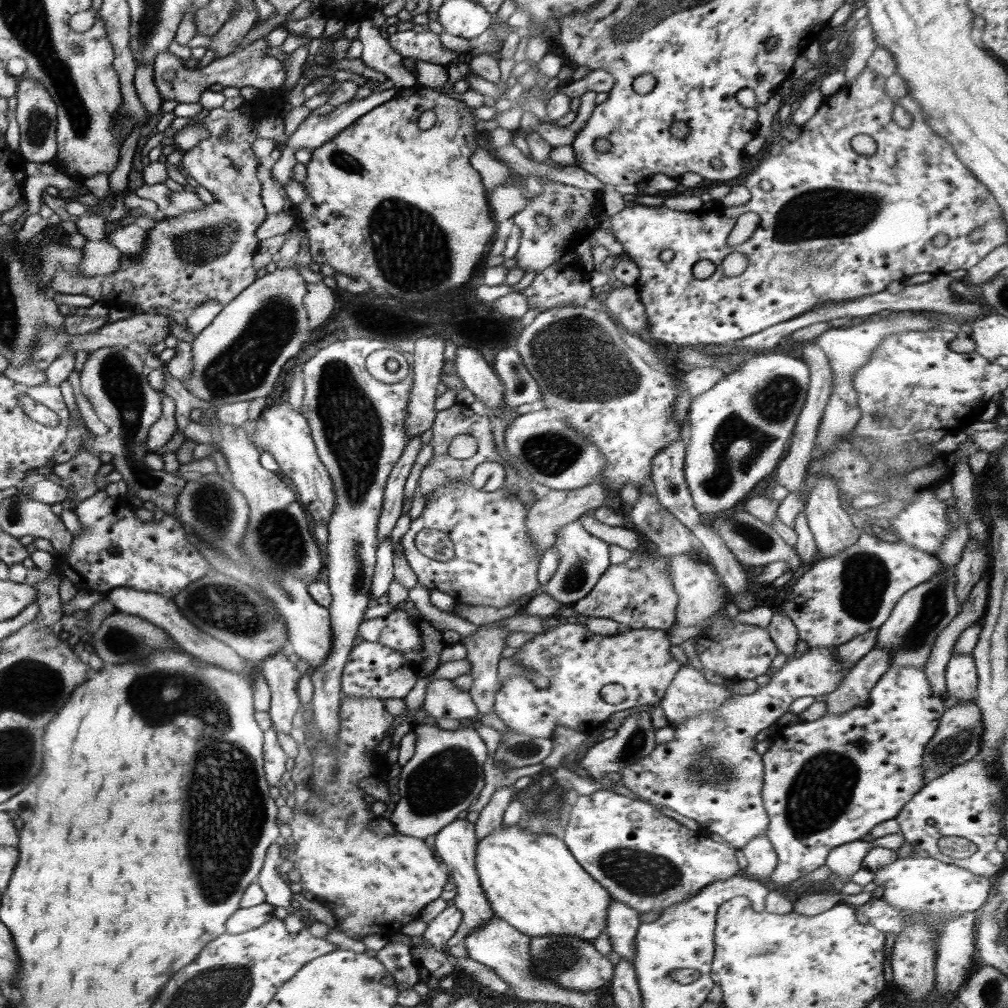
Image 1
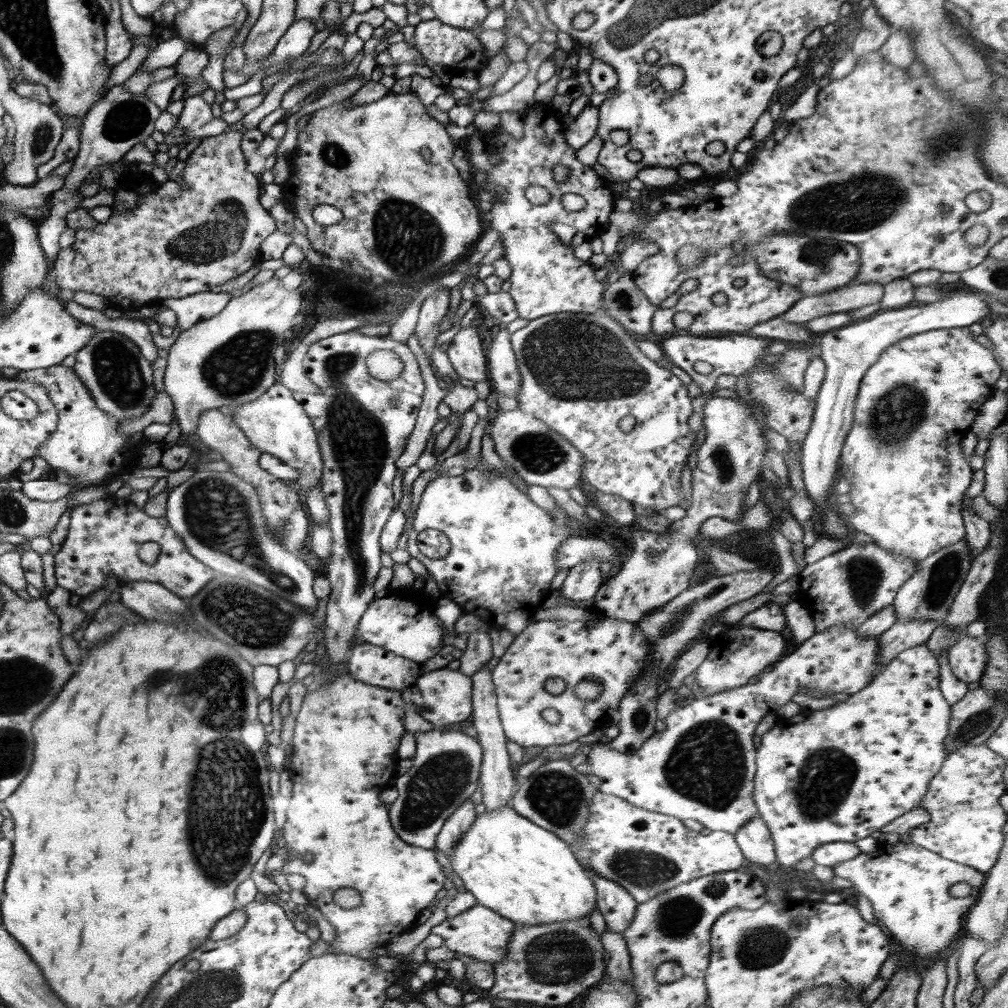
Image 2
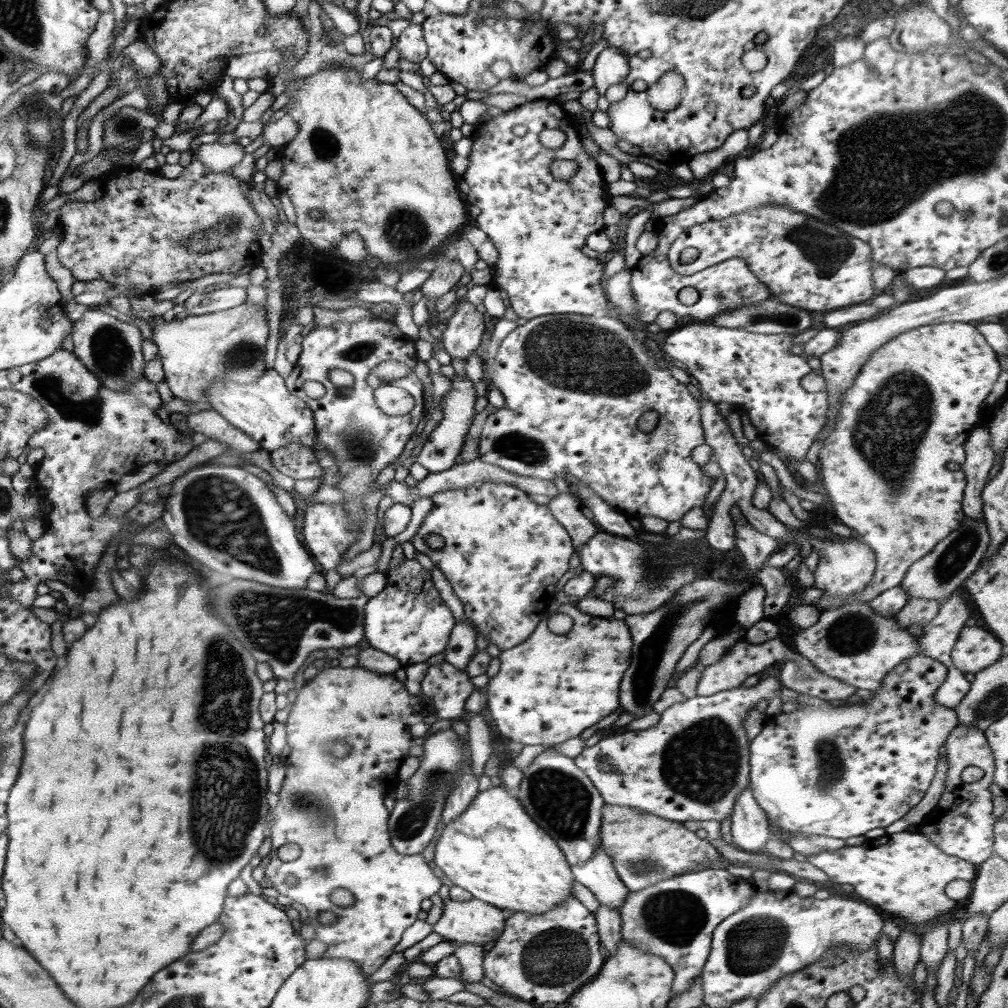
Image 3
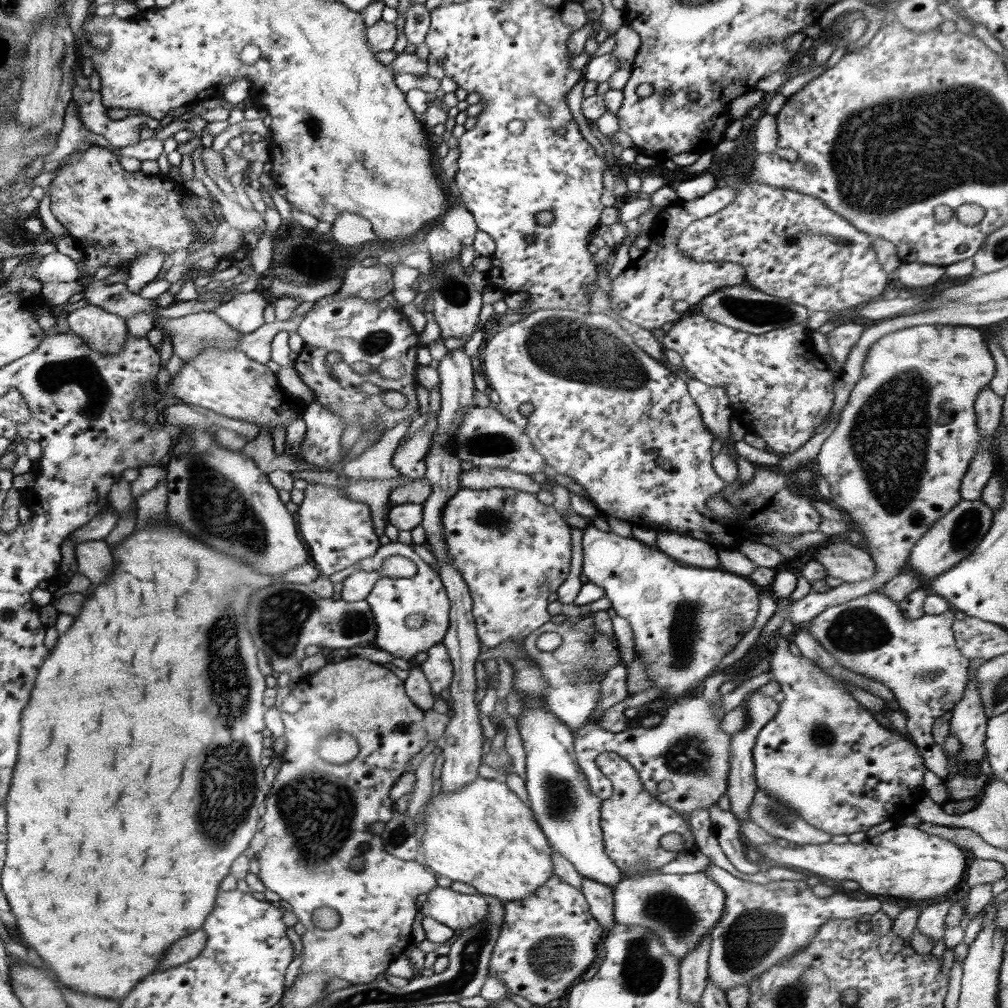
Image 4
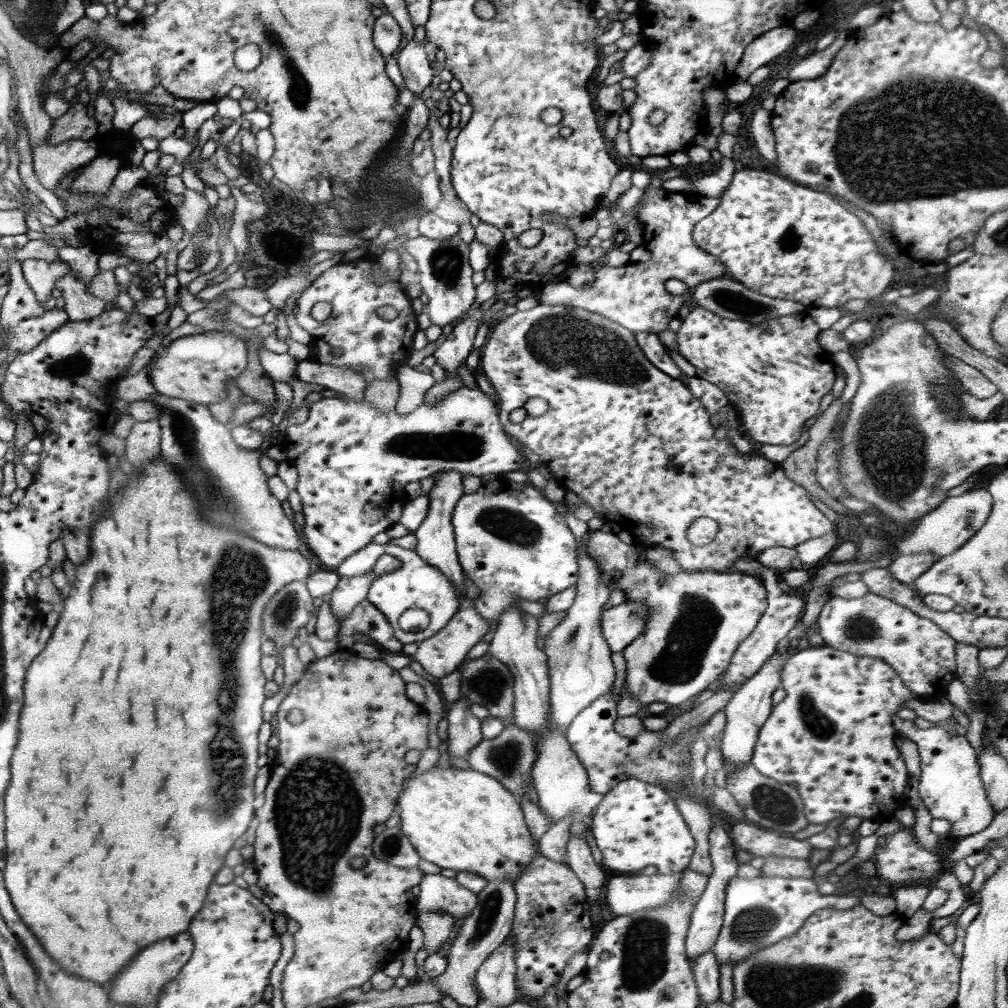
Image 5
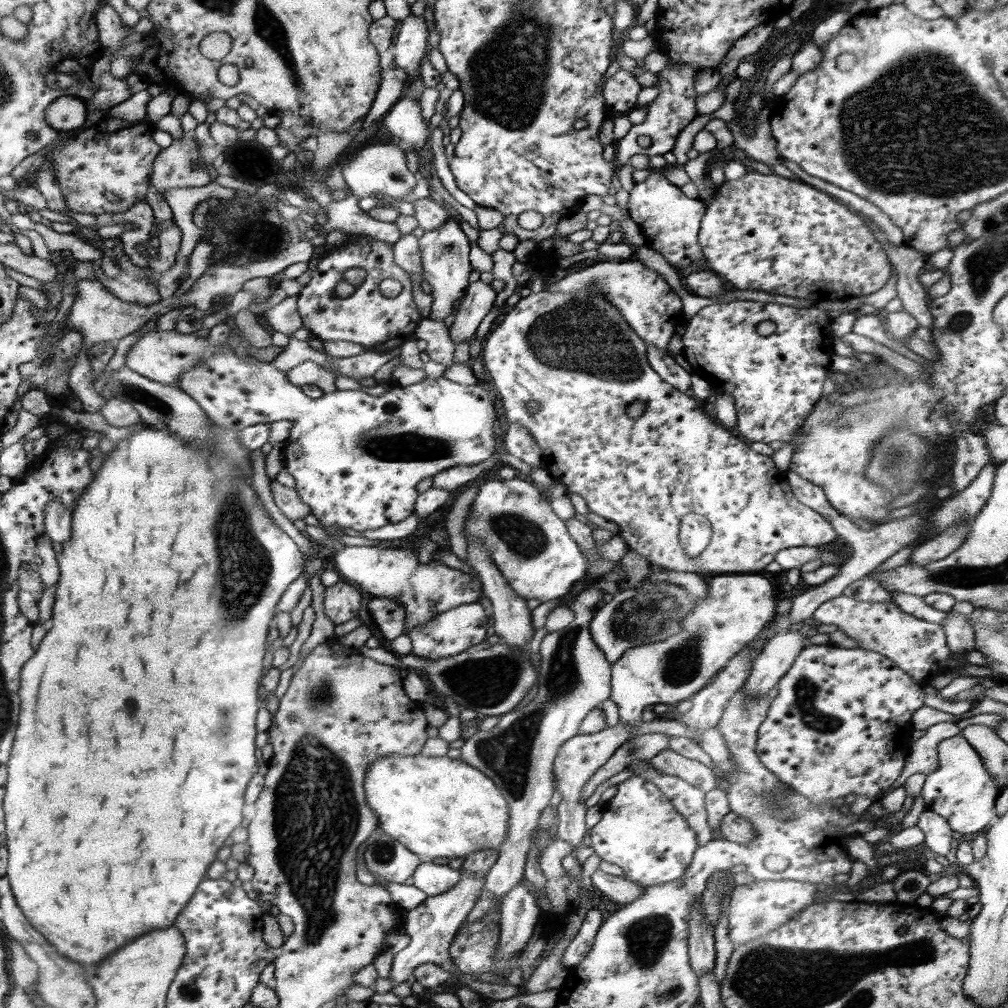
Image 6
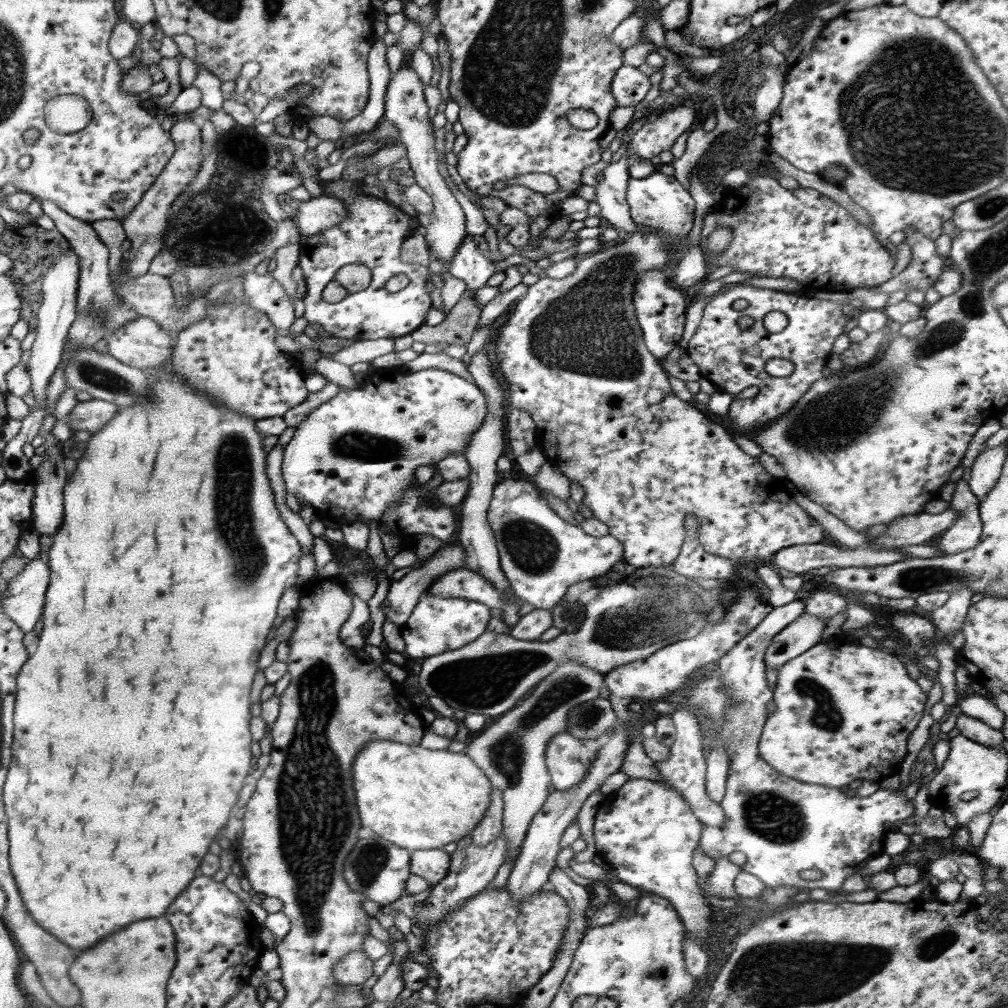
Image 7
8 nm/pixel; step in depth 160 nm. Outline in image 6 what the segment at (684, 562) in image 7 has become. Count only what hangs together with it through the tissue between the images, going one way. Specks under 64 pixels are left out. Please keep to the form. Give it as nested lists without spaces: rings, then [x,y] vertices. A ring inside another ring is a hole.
[[[696,513],[684,515],[679,526],[679,543],[691,558],[700,556],[712,536],[711,522]]]

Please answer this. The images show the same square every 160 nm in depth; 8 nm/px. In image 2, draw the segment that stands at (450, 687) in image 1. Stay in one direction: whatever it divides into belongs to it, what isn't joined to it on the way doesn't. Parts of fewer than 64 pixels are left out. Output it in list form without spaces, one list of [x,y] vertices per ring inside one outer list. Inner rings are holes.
[[[447,667],[433,672],[426,672],[417,678],[414,689],[416,699],[421,704],[421,710],[435,728],[448,729],[456,723],[468,723],[473,712],[471,703],[472,680],[459,670],[450,670]]]

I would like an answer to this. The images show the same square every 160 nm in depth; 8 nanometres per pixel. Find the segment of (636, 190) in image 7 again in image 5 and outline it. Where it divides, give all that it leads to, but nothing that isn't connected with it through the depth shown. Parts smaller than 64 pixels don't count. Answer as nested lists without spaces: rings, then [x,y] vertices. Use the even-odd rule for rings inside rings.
[[[661,187],[644,188],[642,201],[636,215],[642,224],[641,246],[650,251],[651,258],[645,262],[629,262],[623,267],[612,267],[605,263],[595,273],[591,286],[574,288],[565,280],[536,288],[539,303],[552,307],[578,307],[597,313],[617,322],[633,333],[651,332],[657,334],[668,329],[668,323],[679,318],[682,305],[690,302],[690,295],[701,282],[727,274],[725,266],[716,257],[692,243],[694,228],[699,220],[714,213],[719,198],[706,198],[698,193],[681,193],[664,190]],[[678,278],[688,289],[683,296],[669,294],[664,287],[666,280]]]

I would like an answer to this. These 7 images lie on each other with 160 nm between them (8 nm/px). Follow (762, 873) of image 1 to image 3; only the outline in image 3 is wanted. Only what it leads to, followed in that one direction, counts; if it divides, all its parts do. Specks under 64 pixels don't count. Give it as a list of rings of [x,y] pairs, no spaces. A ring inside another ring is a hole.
[[[744,789],[733,806],[731,835],[733,844],[746,852],[766,852],[765,846],[771,838],[766,813],[754,799],[752,789]]]

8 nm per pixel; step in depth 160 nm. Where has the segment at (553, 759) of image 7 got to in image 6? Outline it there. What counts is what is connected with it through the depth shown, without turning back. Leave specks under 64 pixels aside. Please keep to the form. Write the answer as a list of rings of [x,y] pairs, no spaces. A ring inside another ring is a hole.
[[[677,717],[673,720],[652,720],[652,722],[638,722],[636,728],[616,724],[613,728],[605,727],[600,732],[594,734],[576,734],[561,744],[560,750],[553,762],[553,774],[555,775],[556,792],[560,792],[561,801],[556,805],[557,808],[557,838],[565,840],[572,848],[577,848],[579,844],[588,839],[588,832],[585,825],[585,814],[587,808],[585,801],[582,800],[582,790],[586,782],[600,766],[602,766],[613,754],[629,741],[633,734],[642,736],[643,734],[654,734],[655,732],[667,734],[668,736],[684,736],[693,738],[693,732],[684,728]]]

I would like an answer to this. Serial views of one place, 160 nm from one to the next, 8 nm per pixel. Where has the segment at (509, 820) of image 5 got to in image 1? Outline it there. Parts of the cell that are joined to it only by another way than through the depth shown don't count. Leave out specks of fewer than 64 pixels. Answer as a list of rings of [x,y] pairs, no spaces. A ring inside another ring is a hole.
[[[518,823],[501,826],[477,841],[475,859],[480,886],[494,914],[520,933],[529,937],[577,936],[592,943],[606,929],[607,908],[612,901],[610,893],[580,866],[560,835],[534,834]]]

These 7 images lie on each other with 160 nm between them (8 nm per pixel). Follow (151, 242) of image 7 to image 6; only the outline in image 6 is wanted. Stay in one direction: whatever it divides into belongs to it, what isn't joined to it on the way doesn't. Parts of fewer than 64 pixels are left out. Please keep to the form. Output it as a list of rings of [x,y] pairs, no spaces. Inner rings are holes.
[[[193,133],[185,134],[154,159],[151,184],[163,198],[170,188],[202,187],[211,182],[201,146]]]

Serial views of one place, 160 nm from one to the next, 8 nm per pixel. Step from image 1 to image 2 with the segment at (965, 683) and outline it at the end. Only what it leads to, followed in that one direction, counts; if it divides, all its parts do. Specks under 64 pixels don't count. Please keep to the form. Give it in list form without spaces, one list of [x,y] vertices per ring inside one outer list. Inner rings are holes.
[[[967,634],[959,636],[956,643],[948,651],[948,663],[956,679],[969,685],[980,682],[988,660],[986,650],[986,635],[970,637]]]

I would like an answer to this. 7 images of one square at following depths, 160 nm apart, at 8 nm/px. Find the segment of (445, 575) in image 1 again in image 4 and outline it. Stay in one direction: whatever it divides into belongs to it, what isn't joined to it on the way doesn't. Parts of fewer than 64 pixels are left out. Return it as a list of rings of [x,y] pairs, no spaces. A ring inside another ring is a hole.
[[[461,488],[444,505],[441,526],[447,553],[472,597],[472,614],[480,643],[495,648],[507,640],[527,637],[550,620],[551,615],[546,611],[548,596],[557,592],[567,579],[572,548],[569,524],[552,505],[538,501],[537,494],[515,488]]]

